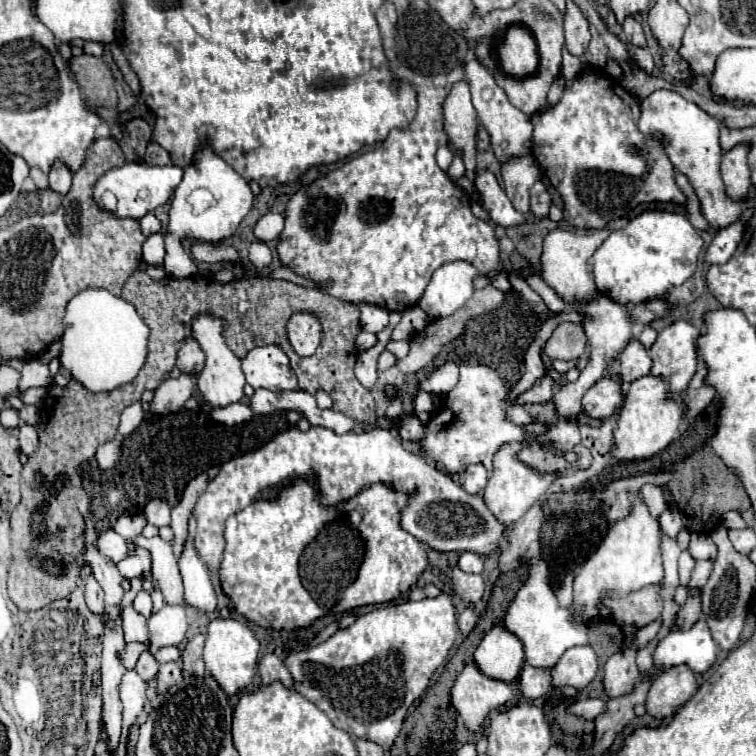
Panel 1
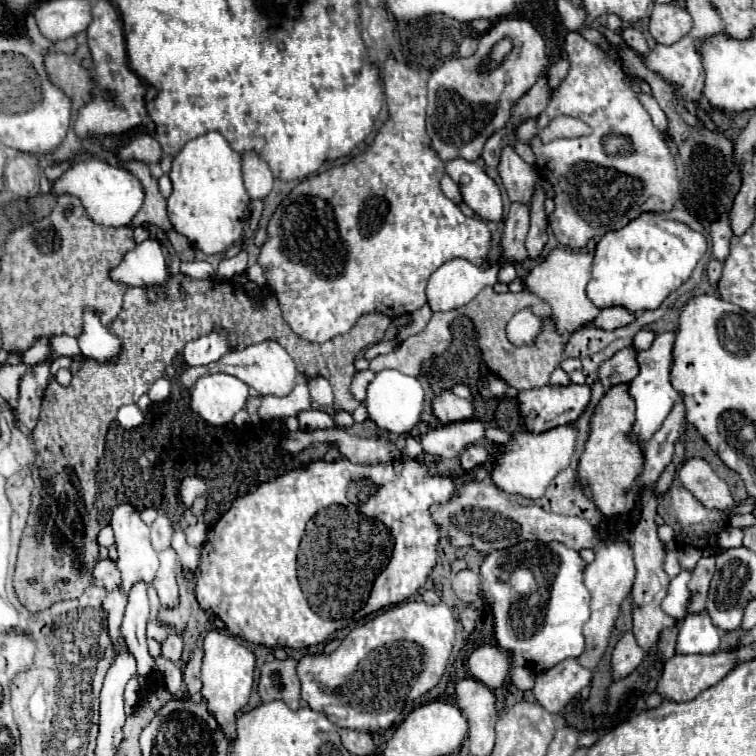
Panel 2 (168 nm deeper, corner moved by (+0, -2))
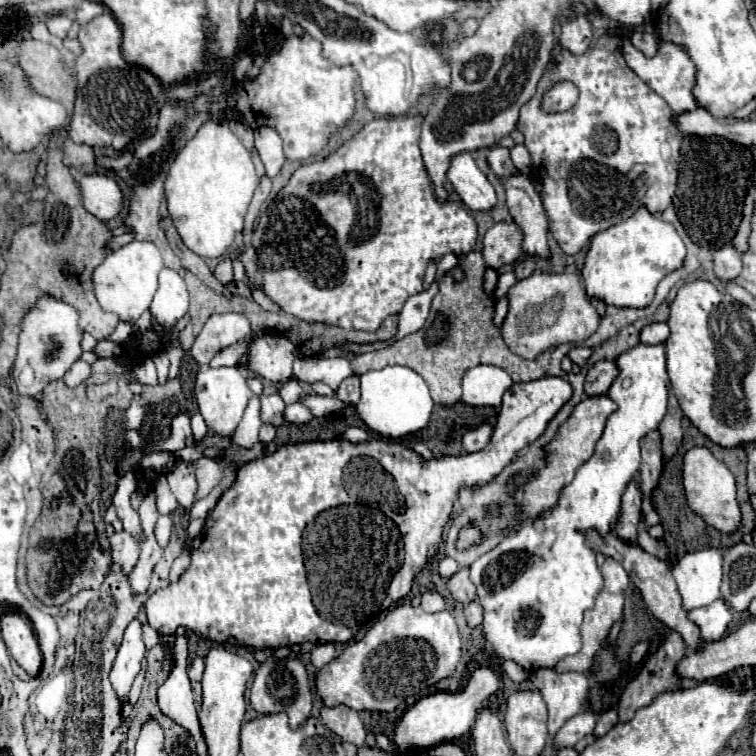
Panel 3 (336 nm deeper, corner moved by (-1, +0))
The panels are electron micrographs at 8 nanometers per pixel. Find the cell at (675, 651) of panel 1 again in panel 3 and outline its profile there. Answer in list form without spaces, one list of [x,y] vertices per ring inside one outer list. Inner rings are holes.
[[[716,600],[708,606],[690,610],[688,618],[700,628],[700,638],[704,638],[704,642],[716,642],[724,636],[728,622],[732,620],[732,608],[726,606],[724,600]]]

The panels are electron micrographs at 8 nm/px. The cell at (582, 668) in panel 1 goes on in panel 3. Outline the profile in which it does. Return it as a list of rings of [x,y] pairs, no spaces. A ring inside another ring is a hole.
[[[544,668],[544,670],[530,672],[530,680],[542,692],[542,698],[548,706],[548,732],[550,734],[554,734],[568,718],[576,716],[582,710],[582,702],[584,702],[586,692],[588,692],[588,676],[586,674],[582,674],[582,672],[562,672],[562,674],[558,674],[552,668]]]

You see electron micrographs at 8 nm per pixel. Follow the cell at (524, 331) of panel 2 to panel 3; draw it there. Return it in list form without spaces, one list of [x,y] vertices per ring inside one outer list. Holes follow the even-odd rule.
[[[574,264],[566,266],[560,274],[534,272],[532,276],[518,280],[508,290],[508,298],[510,306],[502,324],[502,338],[514,354],[526,360],[564,342],[584,342],[596,332],[600,322],[600,314],[586,296],[582,272]]]

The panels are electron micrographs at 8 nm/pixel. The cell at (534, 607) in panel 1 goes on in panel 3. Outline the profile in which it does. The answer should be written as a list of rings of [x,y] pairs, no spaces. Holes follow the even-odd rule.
[[[638,344],[616,360],[620,374],[614,380],[608,396],[618,404],[618,410],[608,418],[606,430],[596,444],[596,454],[584,462],[562,494],[558,504],[546,512],[546,516],[526,522],[518,532],[506,536],[494,550],[480,556],[470,566],[470,580],[478,588],[478,602],[484,608],[484,638],[498,656],[514,660],[524,670],[554,668],[564,656],[576,654],[582,646],[580,626],[582,616],[594,606],[594,600],[602,588],[602,574],[596,566],[594,552],[584,544],[584,530],[596,528],[604,534],[612,528],[620,514],[620,496],[626,484],[640,468],[640,440],[660,428],[668,410],[668,374],[666,374],[666,348],[664,344],[646,346]]]

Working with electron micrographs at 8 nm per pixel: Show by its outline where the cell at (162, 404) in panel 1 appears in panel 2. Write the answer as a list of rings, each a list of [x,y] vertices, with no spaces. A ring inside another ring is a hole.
[[[261,342],[261,344],[251,344],[243,350],[231,350],[227,352],[221,360],[207,364],[207,366],[197,366],[197,368],[187,368],[181,374],[181,384],[185,388],[191,388],[197,378],[213,374],[213,372],[225,372],[231,376],[237,376],[239,380],[243,380],[245,384],[249,384],[251,388],[255,388],[261,396],[273,394],[273,396],[287,396],[295,382],[297,382],[297,370],[295,370],[295,362],[293,358],[287,354],[287,350],[279,344],[279,342]]]

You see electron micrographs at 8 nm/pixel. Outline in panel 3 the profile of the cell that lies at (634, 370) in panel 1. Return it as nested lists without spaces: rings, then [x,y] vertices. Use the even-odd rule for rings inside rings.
[[[600,360],[596,362],[588,374],[586,374],[586,394],[588,396],[600,396],[608,392],[608,386],[612,386],[612,382],[616,380],[616,374],[620,374],[618,366],[614,360]]]

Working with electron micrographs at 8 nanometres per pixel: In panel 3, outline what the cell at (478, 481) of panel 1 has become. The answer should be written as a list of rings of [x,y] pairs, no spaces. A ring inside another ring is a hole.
[[[482,424],[482,426],[474,428],[474,430],[468,430],[462,436],[462,448],[464,448],[464,452],[472,454],[472,452],[482,450],[490,442],[490,436],[492,436],[492,428],[488,424]]]

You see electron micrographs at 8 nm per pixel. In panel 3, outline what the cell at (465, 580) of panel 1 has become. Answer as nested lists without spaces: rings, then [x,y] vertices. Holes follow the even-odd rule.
[[[460,568],[450,580],[448,580],[448,590],[456,602],[468,604],[476,598],[476,586],[468,578],[468,568]]]

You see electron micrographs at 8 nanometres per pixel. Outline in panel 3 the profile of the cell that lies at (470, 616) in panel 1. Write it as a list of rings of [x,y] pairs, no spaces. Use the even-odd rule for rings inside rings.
[[[470,602],[464,606],[464,616],[466,616],[466,622],[470,628],[482,624],[482,606],[478,602]]]

